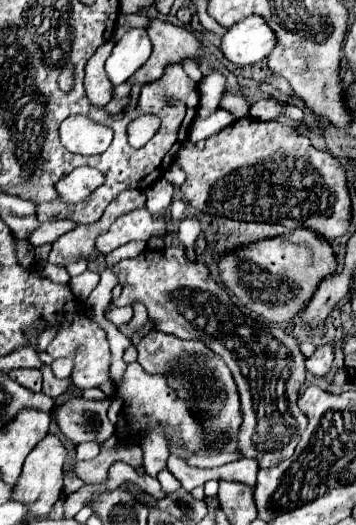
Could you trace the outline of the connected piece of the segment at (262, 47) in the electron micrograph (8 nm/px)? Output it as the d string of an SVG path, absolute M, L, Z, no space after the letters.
M251 16L237 22L223 34L221 52L229 62L245 66L269 56L275 44L277 42L273 30L265 24L265 20L261 20L259 16Z

